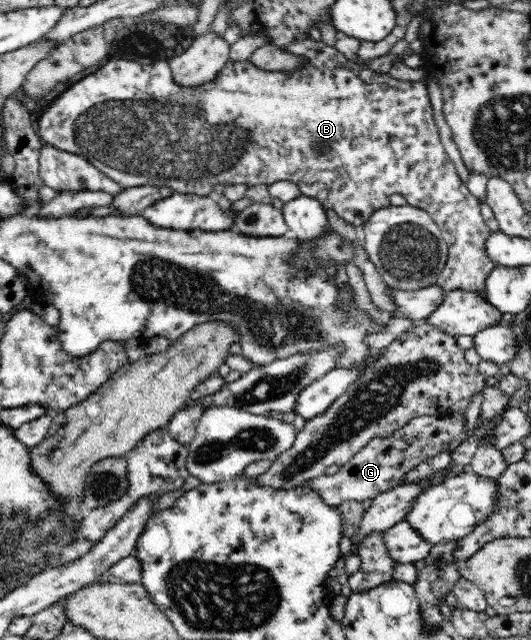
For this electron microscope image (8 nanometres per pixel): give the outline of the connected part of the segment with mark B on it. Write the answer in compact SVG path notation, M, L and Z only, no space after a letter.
M315 35L306 36L306 38L296 41L293 50L296 54L307 58L306 64L300 70L270 72L258 68L250 60L235 63L228 61L214 80L199 87L176 85L172 79L172 69L166 62L142 65L130 62L130 60L110 60L97 71L86 75L74 84L69 84L62 90L61 94L56 94L53 97L38 120L38 128L40 129L38 136L42 142L46 141L52 147L86 158L102 173L108 175L114 183L122 185L126 189L145 185L162 186L174 189L176 193L212 196L213 187L217 185L247 184L250 188L257 184L270 186L277 181L288 180L300 188L303 196L318 199L324 209L332 210L346 222L358 226L363 225L373 212L380 210L380 208L389 208L391 206L389 197L392 194L401 194L408 201L408 205L426 211L432 220L436 221L436 225L438 225L443 239L448 245L448 259L445 268L442 268L440 272L437 285L448 291L462 289L482 293L486 286L486 279L490 276L490 272L496 268L496 264L486 252L486 241L492 231L480 213L479 200L469 192L458 175L454 162L450 160L442 142L440 142L440 136L432 117L432 105L430 105L426 80L403 82L390 77L388 73L372 73L366 68L366 65L348 61L338 49L327 46Z

